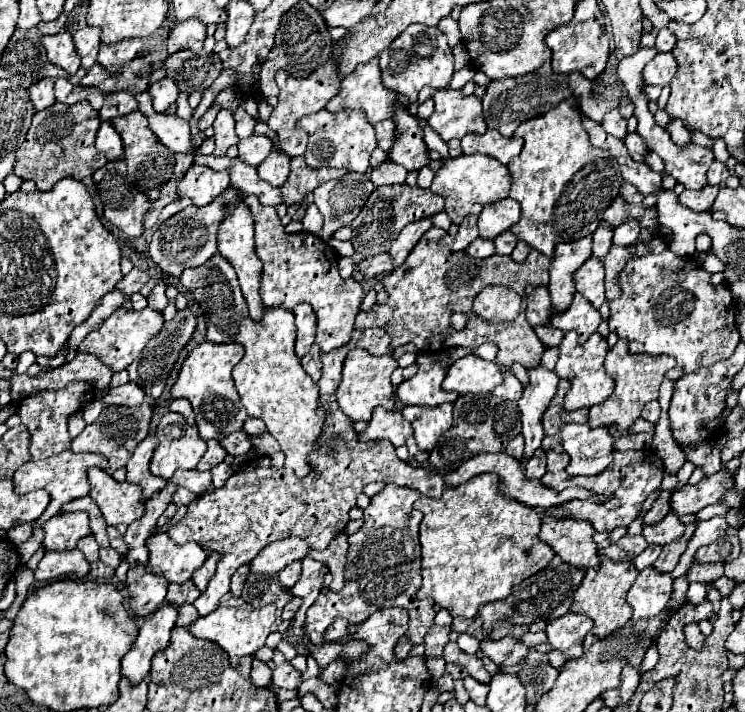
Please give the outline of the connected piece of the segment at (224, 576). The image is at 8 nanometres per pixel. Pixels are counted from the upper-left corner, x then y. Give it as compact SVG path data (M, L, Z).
M379 329L365 335L365 331L355 331L351 341L345 347L335 351L323 353L323 369L321 379L317 381L319 387L319 407L325 411L325 423L321 431L321 439L317 439L317 451L311 455L313 471L305 479L297 479L293 471L281 469L273 471L269 467L269 457L253 457L243 467L239 467L221 489L213 489L209 495L195 499L187 507L187 515L173 527L169 527L167 535L177 543L183 545L187 541L197 541L203 549L211 549L221 553L221 561L217 565L215 577L209 581L205 593L201 593L193 605L197 607L199 615L207 615L217 609L219 599L229 593L231 575L245 563L249 563L263 547L273 541L287 539L287 537L301 537L309 543L311 549L323 551L331 543L331 539L345 529L349 523L349 511L355 507L357 495L363 487L371 481L381 483L395 483L403 487L417 487L415 481L427 475L425 469L413 469L409 463L403 463L395 455L395 447L381 439L361 443L357 441L357 433L353 427L347 427L347 415L341 413L335 401L335 389L341 379L341 367L347 353L355 347L369 345L377 341L381 349L379 355L387 355L391 337Z

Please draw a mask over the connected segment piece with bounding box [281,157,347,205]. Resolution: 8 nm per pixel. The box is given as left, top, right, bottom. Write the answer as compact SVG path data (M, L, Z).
M293 157L291 159L291 173L289 179L281 185L281 195L285 205L301 203L305 195L309 195L315 187L329 179L339 179L347 171L343 169L331 169L331 167L321 167L321 169L311 169L305 165L303 157Z

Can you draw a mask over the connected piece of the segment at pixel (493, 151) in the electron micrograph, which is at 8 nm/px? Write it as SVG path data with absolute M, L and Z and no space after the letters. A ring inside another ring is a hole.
M487 129L485 135L465 135L461 139L463 155L471 153L483 153L489 157L499 159L503 165L511 161L511 157L517 157L523 147L523 139L517 137L503 137L497 129Z

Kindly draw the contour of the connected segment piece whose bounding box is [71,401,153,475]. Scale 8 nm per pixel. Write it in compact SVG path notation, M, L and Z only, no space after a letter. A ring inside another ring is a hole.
M143 403L141 407L105 407L99 415L99 419L91 425L87 425L83 429L83 433L79 437L73 439L71 449L75 453L83 453L83 451L91 451L91 453L99 453L103 457L107 457L107 469L105 473L113 475L113 471L117 471L119 467L125 467L125 463L129 461L129 457L133 455L135 447L139 445L141 439L147 437L149 433L149 423L151 423L151 415L153 415L153 407L151 403Z

